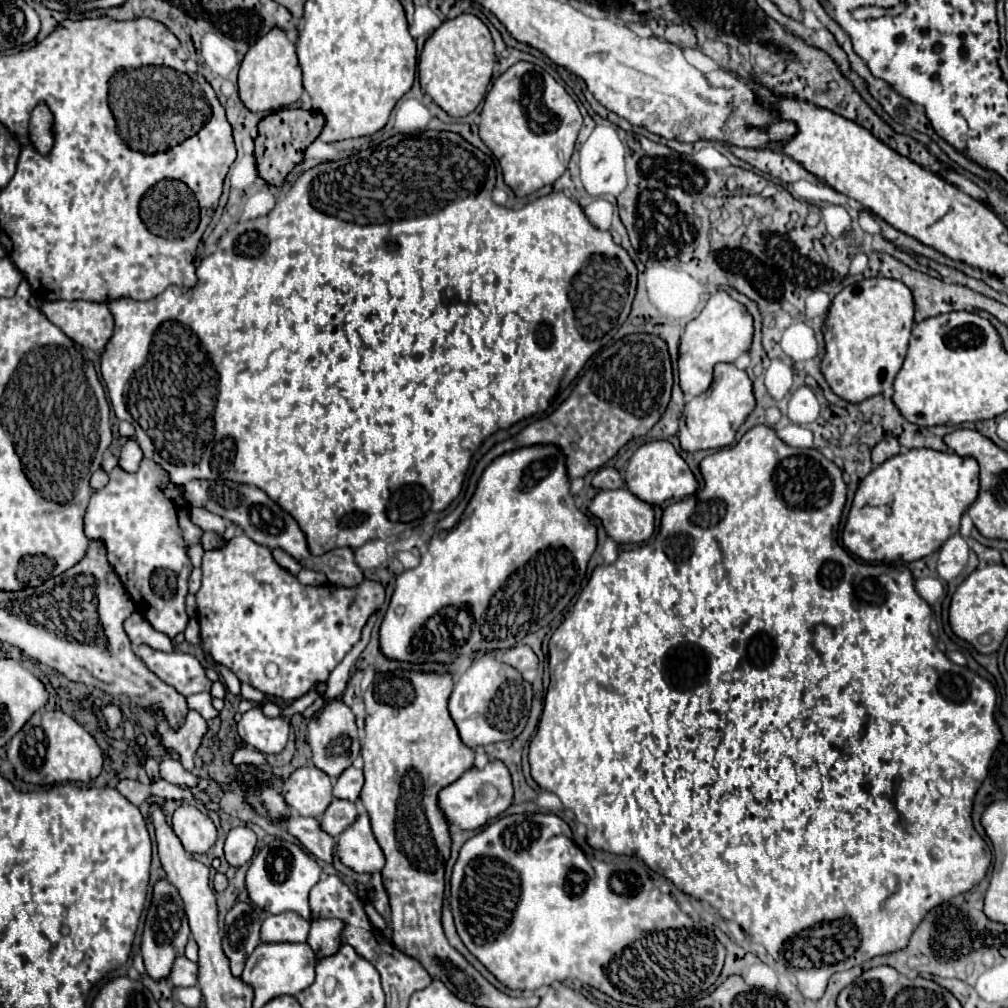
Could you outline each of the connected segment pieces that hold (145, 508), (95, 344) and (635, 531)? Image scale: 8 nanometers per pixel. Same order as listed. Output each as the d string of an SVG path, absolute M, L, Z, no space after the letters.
M146 458L136 474L114 468L110 472L110 482L90 498L84 530L88 538L104 540L108 562L150 626L170 638L184 632L188 624L184 602L192 572L186 548L200 540L202 530L190 522L182 488L172 486L168 474Z
M56 300L44 302L40 310L78 346L104 354L114 330L114 318L106 304L86 300Z
M626 488L618 490L602 490L594 496L588 510L602 522L606 534L616 544L642 544L646 542L654 532L654 510L650 504L638 500L634 494L630 494Z

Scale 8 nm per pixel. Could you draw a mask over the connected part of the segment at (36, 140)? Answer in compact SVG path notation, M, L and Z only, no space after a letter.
M42 104L42 106L36 106L36 110L32 112L32 118L30 118L28 138L30 138L30 144L32 144L40 154L48 154L48 150L52 148L50 124L52 124L52 114L50 114L50 110L48 110L44 104Z

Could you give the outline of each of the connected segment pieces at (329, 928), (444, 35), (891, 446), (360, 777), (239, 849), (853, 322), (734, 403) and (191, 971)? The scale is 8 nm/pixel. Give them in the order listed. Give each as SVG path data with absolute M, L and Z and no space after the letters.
M336 918L312 920L308 946L314 950L316 960L334 956L340 950L340 930L342 930L342 922Z
M460 14L454 20L442 22L442 26L434 30L434 34L426 40L418 64L418 76L422 90L448 116L462 118L474 112L476 106L486 96L494 62L496 62L494 44L486 24L472 14Z
M888 436L888 438L884 438L882 442L878 442L874 446L874 450L872 450L872 462L874 462L874 466L880 466L882 462L886 462L892 456L896 456L898 452L900 452L900 444L896 442L896 438Z
M348 768L336 782L334 786L334 796L336 798L342 798L342 800L350 800L350 802L356 802L358 796L360 796L360 790L364 786L364 774L362 770L356 770L356 768Z
M238 826L232 828L230 834L226 836L226 844L224 844L224 854L230 866L242 866L246 864L256 850L256 834L246 828L246 826Z
M870 278L870 280L862 280L854 286L848 286L840 294L836 294L832 300L832 306L828 310L828 316L822 324L826 352L824 352L824 358L820 362L820 372L824 374L832 392L846 402L858 404L864 398L882 394L884 390L892 388L894 376L902 368L902 362L906 356L912 318L914 318L912 292L900 280Z
M716 364L710 388L704 394L694 396L686 402L678 428L680 448L686 452L698 452L730 446L736 438L740 424L752 410L754 410L754 396L748 374L744 370L738 370L734 364Z
M178 956L174 960L172 972L168 976L168 980L174 986L194 986L196 984L196 974L198 974L198 966L194 962L190 962L186 956Z

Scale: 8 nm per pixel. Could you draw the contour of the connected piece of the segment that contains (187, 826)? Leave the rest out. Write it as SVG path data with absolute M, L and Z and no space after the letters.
M182 804L172 818L174 834L180 838L182 846L190 854L206 854L218 838L214 822L194 806Z

